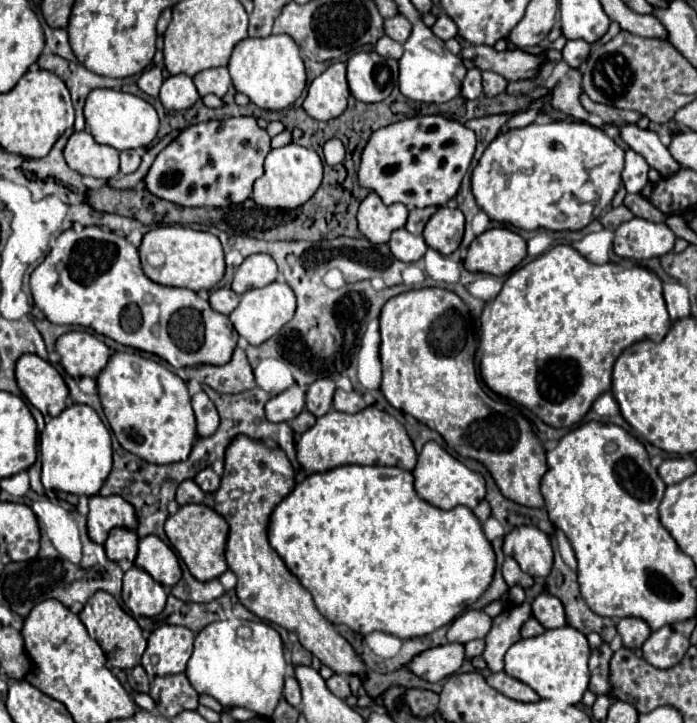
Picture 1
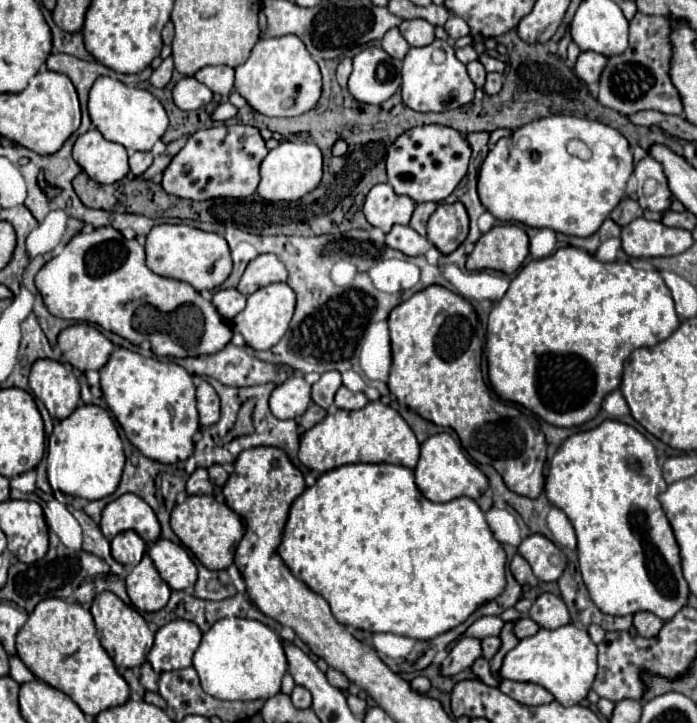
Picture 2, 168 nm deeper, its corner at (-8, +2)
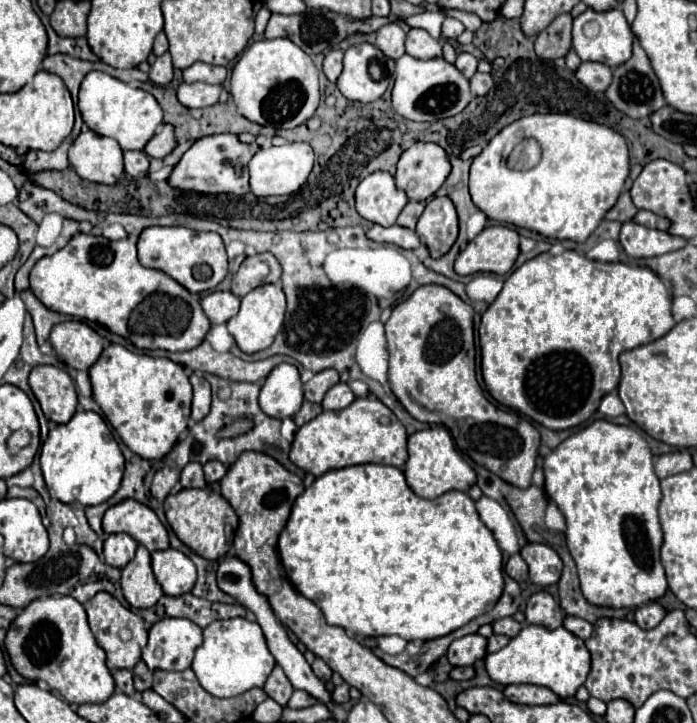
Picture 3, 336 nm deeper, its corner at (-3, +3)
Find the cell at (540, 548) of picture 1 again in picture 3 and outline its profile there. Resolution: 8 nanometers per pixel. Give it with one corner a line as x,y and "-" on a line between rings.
527,544
521,550
523,560
529,564
529,578
537,586
557,584
561,578
563,562
547,544

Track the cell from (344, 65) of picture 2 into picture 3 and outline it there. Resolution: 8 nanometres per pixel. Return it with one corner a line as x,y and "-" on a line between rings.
331,50
327,56
325,56
325,60
323,60
323,72
325,72
325,76
331,80
331,82
335,82
337,78
339,78
339,74
341,74
341,70
343,70
343,50

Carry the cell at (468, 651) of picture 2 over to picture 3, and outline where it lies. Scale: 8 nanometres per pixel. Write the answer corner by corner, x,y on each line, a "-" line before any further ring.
469,634
455,640
447,650
447,660
453,666
471,666
487,654
487,638
481,634

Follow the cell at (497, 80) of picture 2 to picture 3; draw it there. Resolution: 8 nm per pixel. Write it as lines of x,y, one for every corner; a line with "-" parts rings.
477,72
477,74
471,78
471,92
473,92
475,96
485,96
485,94
491,90
491,86
493,86
491,74
481,74
481,72

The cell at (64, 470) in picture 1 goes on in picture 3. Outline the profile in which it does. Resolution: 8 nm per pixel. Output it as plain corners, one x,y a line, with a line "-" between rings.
79,410
67,424
55,426
41,446
41,470
51,494
59,502
79,502
83,506
97,506
109,500
121,486
125,460
105,420
87,410

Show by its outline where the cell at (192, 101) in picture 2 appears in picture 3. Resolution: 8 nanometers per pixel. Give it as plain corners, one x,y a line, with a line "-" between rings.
193,82
193,84
181,84
177,90
177,98
187,108
205,108
213,106
219,100
223,86
221,84
205,84
205,82

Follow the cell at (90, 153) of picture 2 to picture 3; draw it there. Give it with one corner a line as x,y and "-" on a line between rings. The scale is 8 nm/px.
83,130
69,148
69,164
83,180
115,184
123,174
123,152
117,140

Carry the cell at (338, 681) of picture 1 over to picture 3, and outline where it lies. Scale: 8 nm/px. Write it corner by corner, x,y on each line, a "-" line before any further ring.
315,658
315,662
311,664
315,676
321,680
321,682
329,682
331,680
331,668
321,660
321,658

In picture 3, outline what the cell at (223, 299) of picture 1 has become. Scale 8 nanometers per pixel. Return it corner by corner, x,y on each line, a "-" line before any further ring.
211,292
201,300
201,306
211,324
225,324
239,312
239,298
231,292

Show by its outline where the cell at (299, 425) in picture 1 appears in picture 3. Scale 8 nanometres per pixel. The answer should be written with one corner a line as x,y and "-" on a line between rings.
303,402
303,406
301,406
301,410
293,416
293,420
295,420
295,424
297,426
303,426
305,422
309,422
309,420
313,420
317,414
321,414
323,412
323,408
321,408
321,404
313,404
313,402

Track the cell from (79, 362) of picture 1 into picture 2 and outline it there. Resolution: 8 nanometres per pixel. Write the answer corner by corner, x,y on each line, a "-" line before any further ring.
76,323
60,333
58,347
62,349
64,361
80,371
98,371
108,363
114,349
96,327
88,323

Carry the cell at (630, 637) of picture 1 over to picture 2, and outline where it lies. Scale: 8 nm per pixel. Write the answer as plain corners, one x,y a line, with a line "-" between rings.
636,613
634,615
634,629
640,637
656,637
662,629
664,621
654,613

